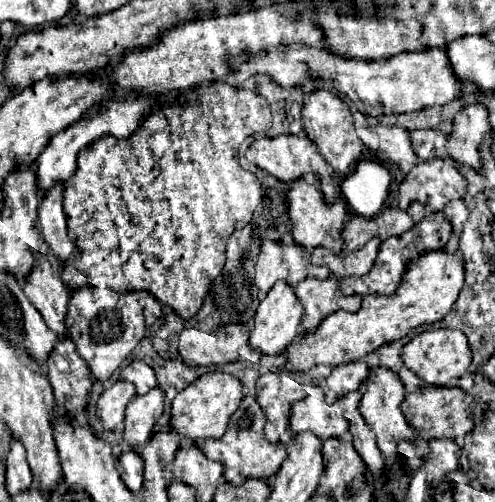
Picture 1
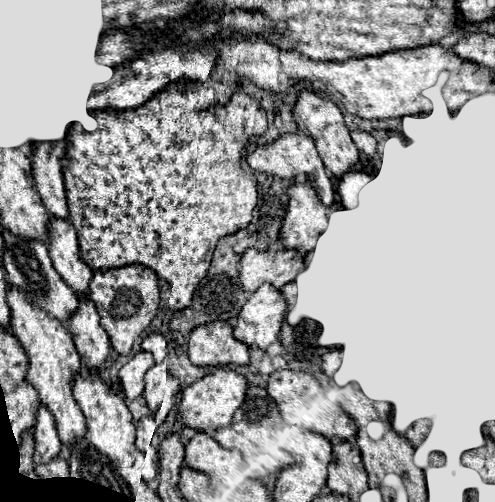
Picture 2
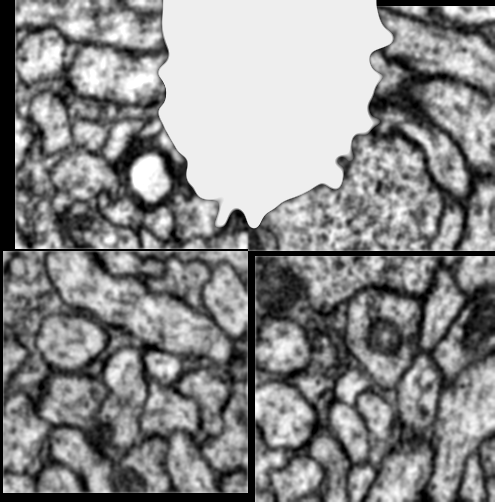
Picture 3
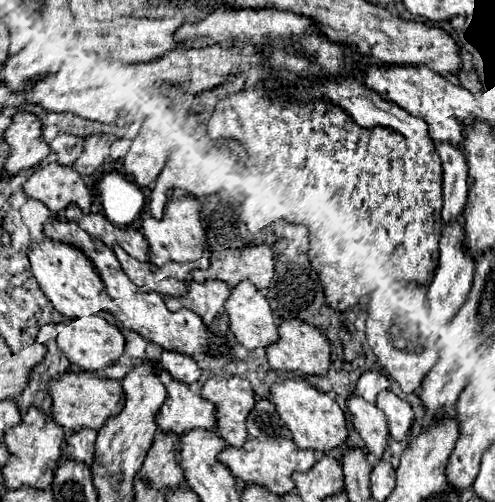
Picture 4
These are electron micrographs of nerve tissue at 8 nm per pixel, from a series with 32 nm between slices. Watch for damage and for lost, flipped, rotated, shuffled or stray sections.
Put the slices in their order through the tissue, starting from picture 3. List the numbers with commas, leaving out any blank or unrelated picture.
3, 1, 4, 2

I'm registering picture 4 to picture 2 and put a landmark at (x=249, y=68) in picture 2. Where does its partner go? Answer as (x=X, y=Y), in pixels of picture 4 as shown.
(x=233, y=70)

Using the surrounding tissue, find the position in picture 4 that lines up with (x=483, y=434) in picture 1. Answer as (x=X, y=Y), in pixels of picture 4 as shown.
(x=47, y=429)

